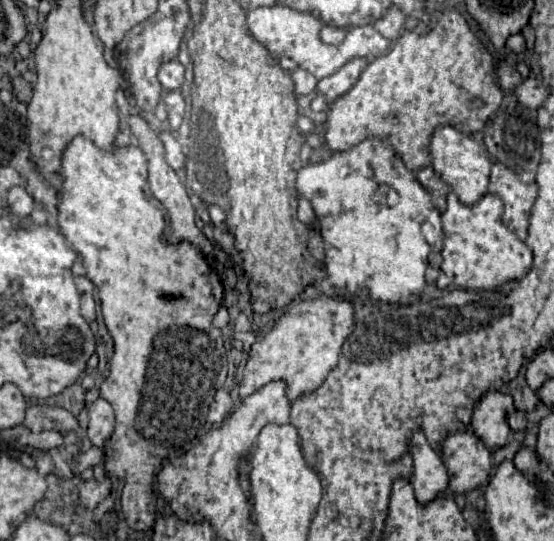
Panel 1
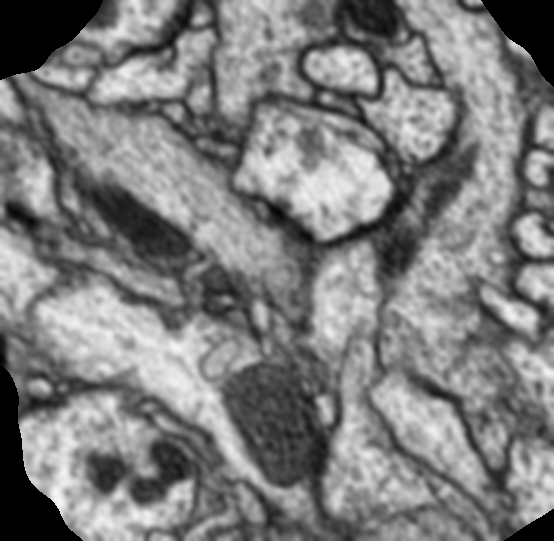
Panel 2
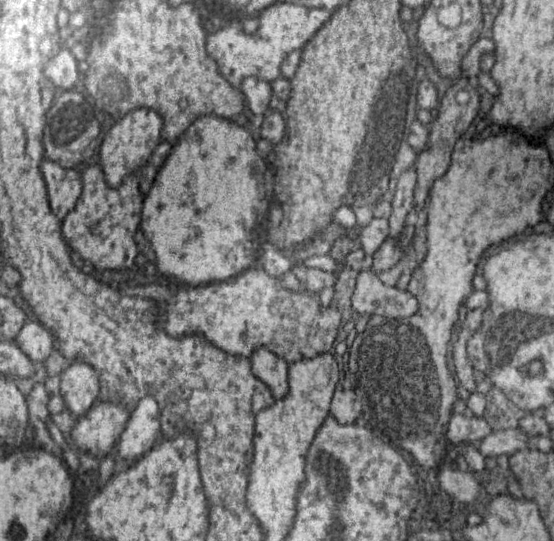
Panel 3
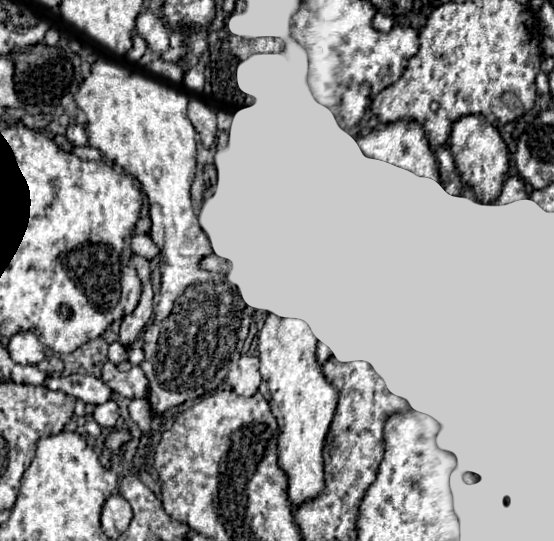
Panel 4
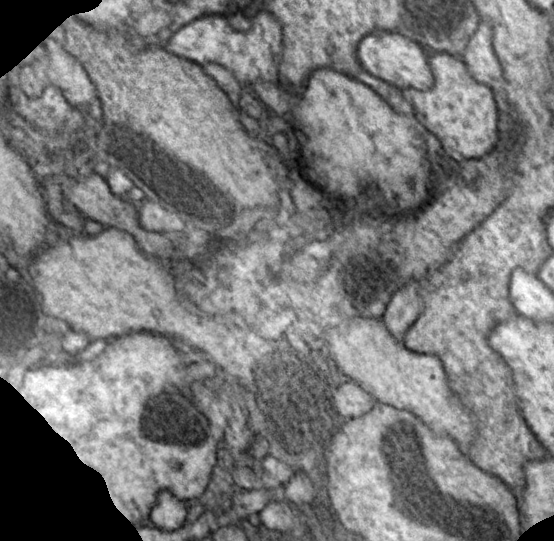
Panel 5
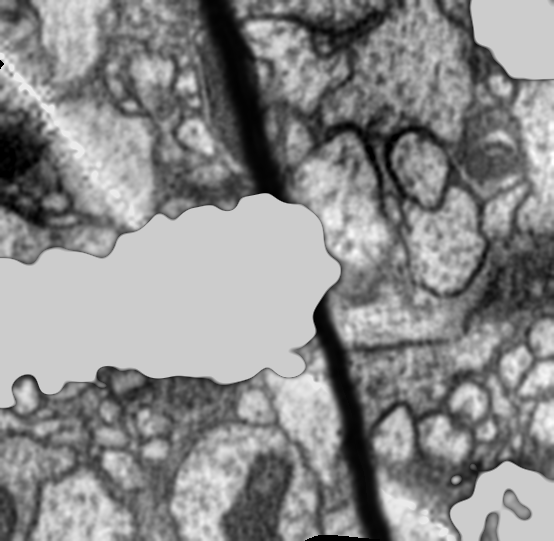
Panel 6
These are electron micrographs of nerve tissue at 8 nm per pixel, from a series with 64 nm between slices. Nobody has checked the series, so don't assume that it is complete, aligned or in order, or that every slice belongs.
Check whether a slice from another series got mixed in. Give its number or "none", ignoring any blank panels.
none

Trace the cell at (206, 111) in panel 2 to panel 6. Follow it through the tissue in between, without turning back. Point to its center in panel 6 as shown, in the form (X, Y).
(299, 146)

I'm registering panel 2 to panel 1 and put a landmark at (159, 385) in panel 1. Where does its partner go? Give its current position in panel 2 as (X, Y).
(264, 434)

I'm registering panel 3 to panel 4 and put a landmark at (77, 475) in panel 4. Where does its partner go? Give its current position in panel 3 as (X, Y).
(495, 530)

